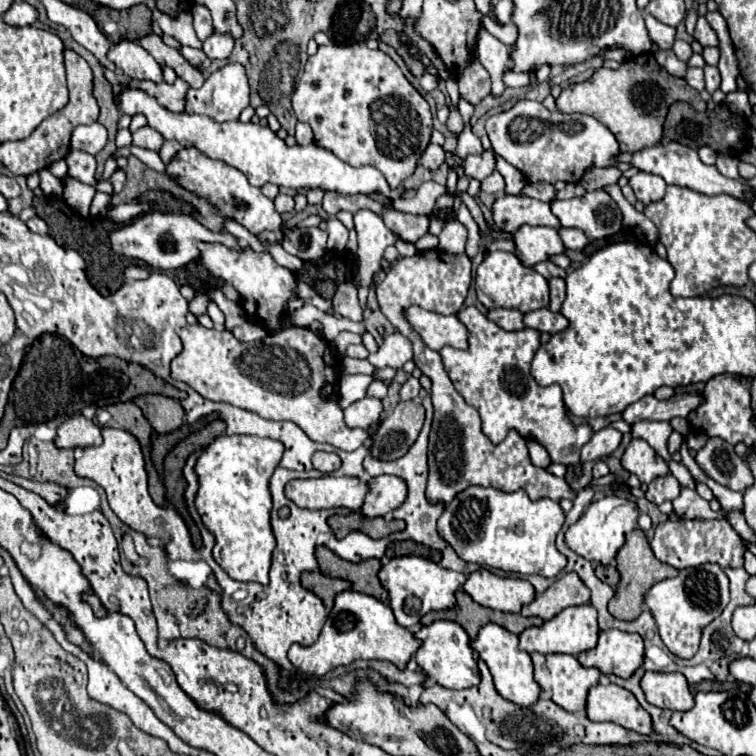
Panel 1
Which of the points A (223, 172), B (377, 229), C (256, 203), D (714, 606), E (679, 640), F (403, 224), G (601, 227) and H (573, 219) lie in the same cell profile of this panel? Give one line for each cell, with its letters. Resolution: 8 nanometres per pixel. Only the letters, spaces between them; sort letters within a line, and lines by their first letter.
A C
B
D E
F
G H

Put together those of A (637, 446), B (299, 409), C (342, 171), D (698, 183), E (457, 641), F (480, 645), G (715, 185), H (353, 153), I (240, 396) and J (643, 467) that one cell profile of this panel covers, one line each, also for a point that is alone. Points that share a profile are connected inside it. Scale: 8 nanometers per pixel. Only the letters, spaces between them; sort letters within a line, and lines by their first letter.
A J
B I
C
D G
E
F
H

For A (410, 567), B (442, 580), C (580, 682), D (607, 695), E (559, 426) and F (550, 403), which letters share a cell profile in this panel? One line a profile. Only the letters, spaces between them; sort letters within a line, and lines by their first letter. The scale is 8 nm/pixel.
A B
C
D
E F

